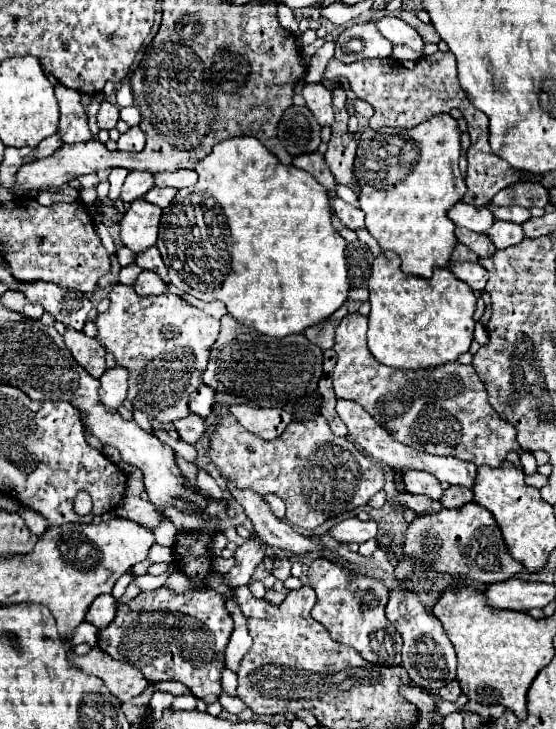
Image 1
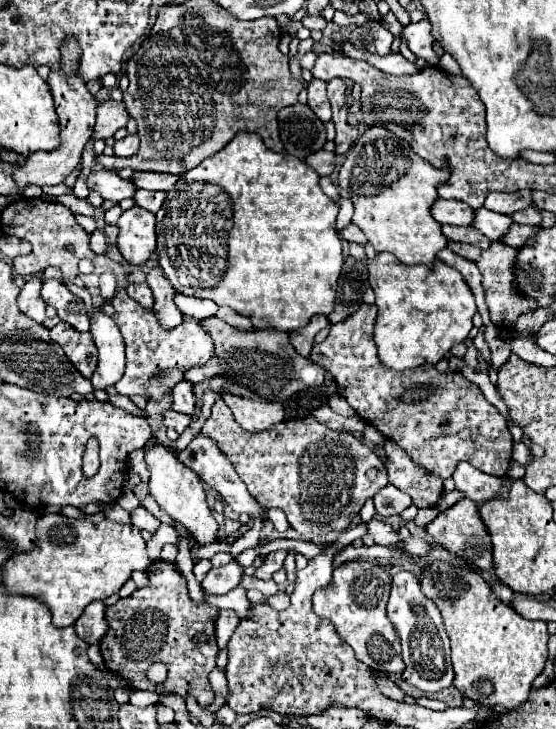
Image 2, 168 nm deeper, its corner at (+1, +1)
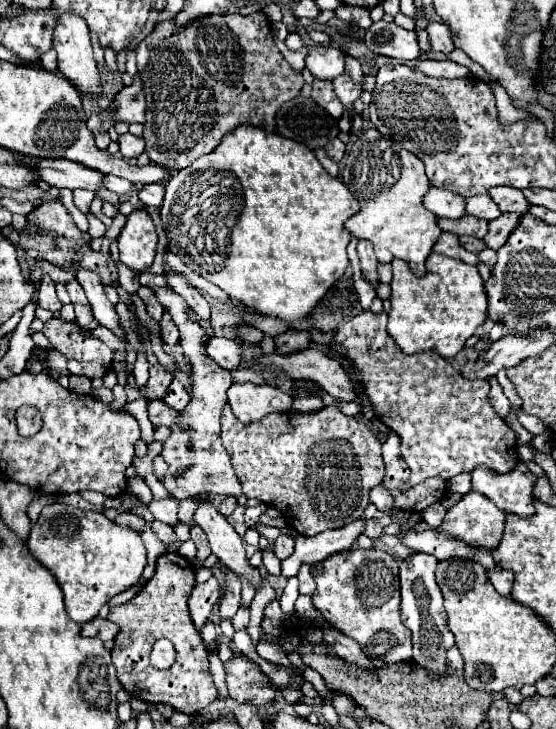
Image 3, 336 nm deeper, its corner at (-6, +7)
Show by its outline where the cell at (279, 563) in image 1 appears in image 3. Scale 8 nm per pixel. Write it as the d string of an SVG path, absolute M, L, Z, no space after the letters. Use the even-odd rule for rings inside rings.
M280 535L280 537L276 539L274 555L276 555L280 561L284 561L286 557L292 555L292 551L294 551L294 539L292 539L290 535Z

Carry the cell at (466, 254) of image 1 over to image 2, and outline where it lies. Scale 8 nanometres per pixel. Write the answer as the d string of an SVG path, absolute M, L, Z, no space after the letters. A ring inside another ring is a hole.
M449 243L447 247L449 247L453 253L461 255L461 257L465 257L465 259L469 259L469 261L477 261L477 257L481 255L481 249L473 247L473 245L469 245L469 243Z

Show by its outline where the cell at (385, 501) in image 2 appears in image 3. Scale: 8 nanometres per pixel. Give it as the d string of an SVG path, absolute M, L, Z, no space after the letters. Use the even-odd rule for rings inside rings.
M378 485L370 491L370 501L378 507L378 511L384 511L384 513L394 513L394 501L392 501L392 493Z

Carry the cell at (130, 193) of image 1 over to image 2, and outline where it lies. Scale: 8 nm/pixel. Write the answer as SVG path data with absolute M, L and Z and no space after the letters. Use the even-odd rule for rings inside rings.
M107 169L91 171L85 183L91 191L97 191L103 199L111 199L115 203L133 197L133 193L137 191L129 179L121 179L115 171L107 171Z

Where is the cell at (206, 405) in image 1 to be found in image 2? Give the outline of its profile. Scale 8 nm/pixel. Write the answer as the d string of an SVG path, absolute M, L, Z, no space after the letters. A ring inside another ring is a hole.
M179 381L173 387L171 393L171 409L179 411L179 413L187 413L191 415L195 409L195 395L193 395L193 383L189 381Z

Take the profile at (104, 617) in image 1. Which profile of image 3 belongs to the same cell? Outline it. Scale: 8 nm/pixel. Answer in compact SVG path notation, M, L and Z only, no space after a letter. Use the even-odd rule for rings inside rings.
M96 617L88 623L82 625L82 635L84 637L98 637L102 641L110 641L116 637L120 627L116 627L116 623L110 623L108 619L102 619L102 617Z

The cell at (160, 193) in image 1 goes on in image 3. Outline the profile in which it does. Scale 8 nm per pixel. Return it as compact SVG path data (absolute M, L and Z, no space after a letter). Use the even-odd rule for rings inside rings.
M160 183L146 185L146 187L138 193L138 197L140 197L140 201L142 201L146 207L148 207L148 205L160 207L162 201L164 201L164 185L160 185Z

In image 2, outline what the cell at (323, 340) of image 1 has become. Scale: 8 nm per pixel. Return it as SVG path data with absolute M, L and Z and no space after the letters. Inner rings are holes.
M317 315L317 317L313 317L313 321L307 327L289 333L289 341L297 349L297 353L307 357L311 353L311 347L313 347L313 337L327 325L329 325L329 319L325 315Z

